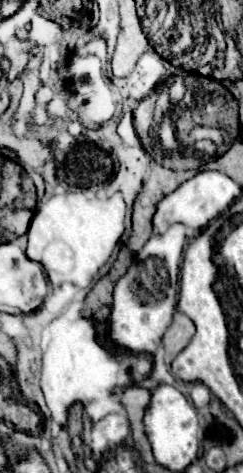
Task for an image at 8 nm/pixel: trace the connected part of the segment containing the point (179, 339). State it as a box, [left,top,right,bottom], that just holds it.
[163,311,195,361]

